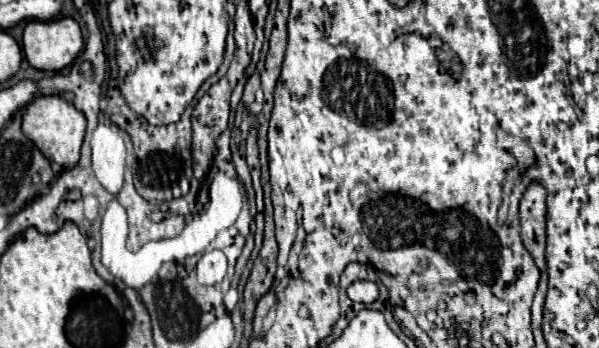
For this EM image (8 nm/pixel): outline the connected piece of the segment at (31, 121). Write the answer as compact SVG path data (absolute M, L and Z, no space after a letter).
M37 95L23 115L23 133L39 147L39 151L53 163L69 169L79 163L81 143L85 137L85 115L77 111L69 101L61 97L43 97Z

